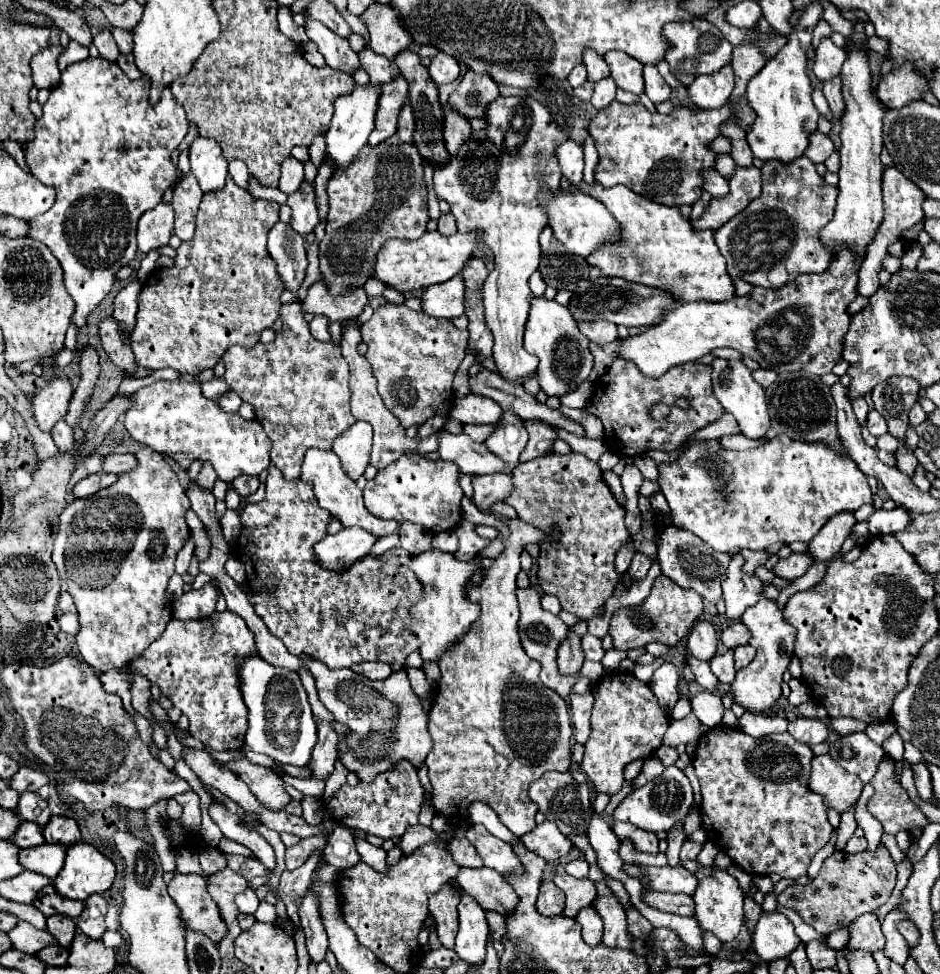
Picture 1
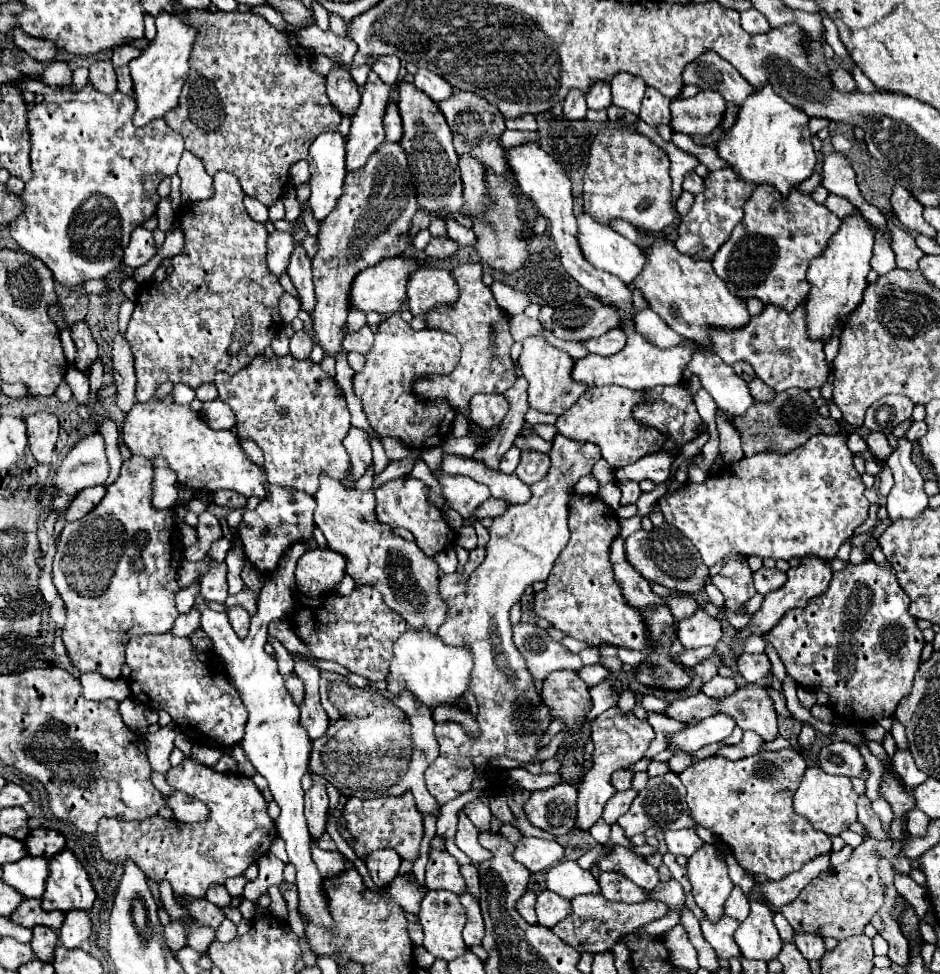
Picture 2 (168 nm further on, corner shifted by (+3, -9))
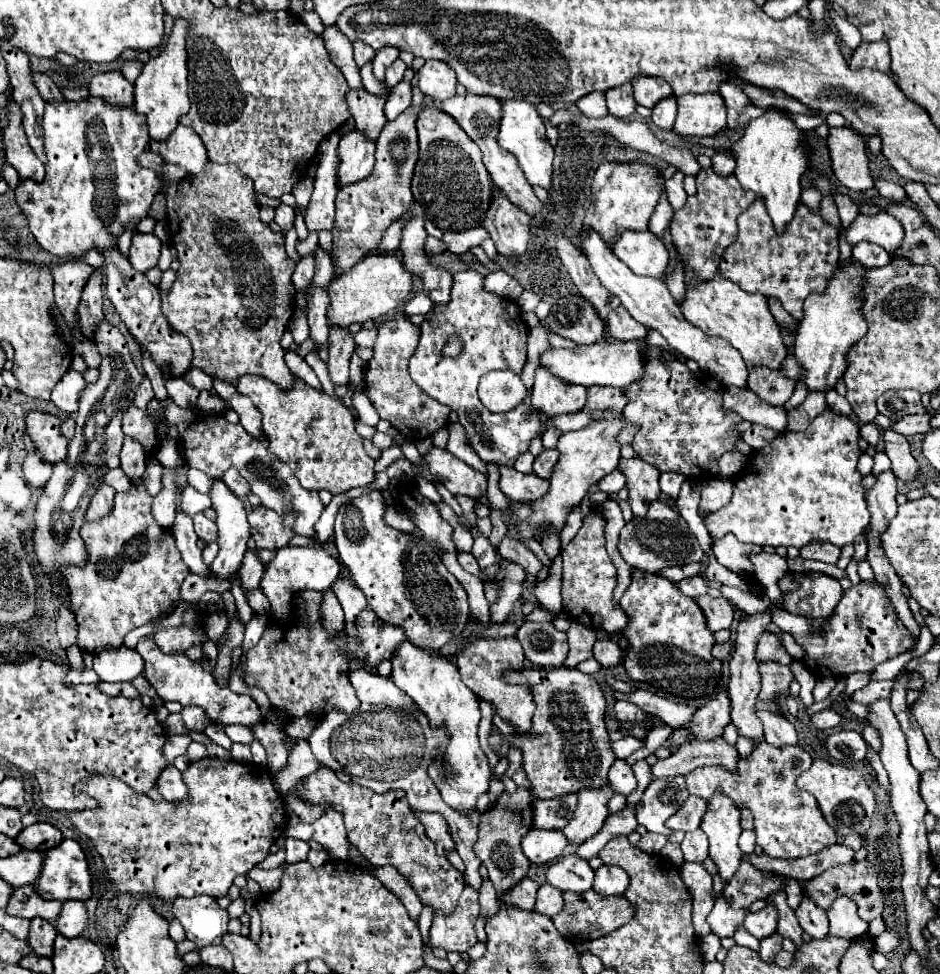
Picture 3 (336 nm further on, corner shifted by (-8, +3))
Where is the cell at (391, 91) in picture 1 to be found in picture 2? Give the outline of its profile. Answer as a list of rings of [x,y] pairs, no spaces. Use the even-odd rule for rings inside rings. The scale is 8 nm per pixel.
[[[376,72],[368,74],[360,108],[352,118],[352,128],[346,144],[346,170],[354,172],[362,168],[372,152],[384,142],[382,116],[390,102],[392,88],[384,84]]]

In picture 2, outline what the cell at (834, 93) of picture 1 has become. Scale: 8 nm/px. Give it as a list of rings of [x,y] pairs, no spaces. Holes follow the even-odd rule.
[[[838,68],[838,70],[834,70],[830,76],[832,76],[832,82],[834,82],[834,86],[836,86],[838,90],[842,90],[842,92],[852,92],[852,90],[856,90],[856,80],[854,80],[854,76],[852,76],[848,70]]]

